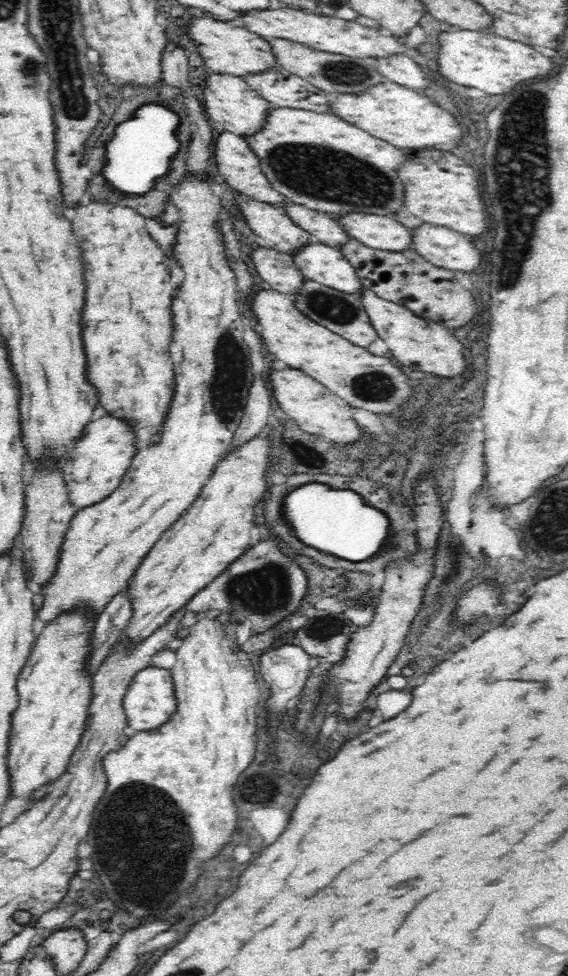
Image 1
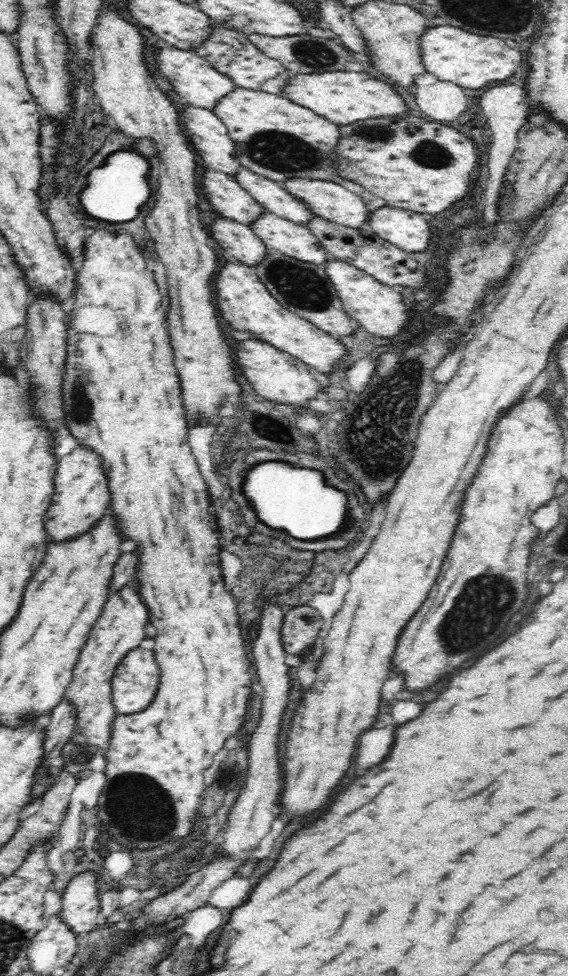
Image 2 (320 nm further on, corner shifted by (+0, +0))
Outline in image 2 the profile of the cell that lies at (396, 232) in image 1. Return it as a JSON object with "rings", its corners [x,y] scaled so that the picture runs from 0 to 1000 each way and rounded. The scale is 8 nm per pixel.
{"rings":[[[504,184],[498,192],[532,206],[555,221],[600,230],[623,236],[637,236],[651,228],[655,217],[625,198],[602,190],[572,184]]]}

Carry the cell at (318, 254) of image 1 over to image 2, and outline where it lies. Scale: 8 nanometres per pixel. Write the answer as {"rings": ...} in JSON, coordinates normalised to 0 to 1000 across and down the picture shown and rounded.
{"rings":[[[465,217],[442,234],[468,252],[500,262],[539,267],[556,274],[569,274],[588,266],[540,232],[518,230],[477,217]]]}

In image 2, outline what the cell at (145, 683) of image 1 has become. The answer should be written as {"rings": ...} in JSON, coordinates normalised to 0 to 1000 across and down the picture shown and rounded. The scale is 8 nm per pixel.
{"rings":[[[246,663],[225,670],[197,695],[197,718],[208,733],[257,727],[282,701],[282,685],[269,666]]]}

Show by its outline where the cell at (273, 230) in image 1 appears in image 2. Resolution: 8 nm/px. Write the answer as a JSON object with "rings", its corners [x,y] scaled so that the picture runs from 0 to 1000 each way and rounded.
{"rings":[[[356,172],[359,199],[387,222],[444,233],[470,217],[414,181]]]}

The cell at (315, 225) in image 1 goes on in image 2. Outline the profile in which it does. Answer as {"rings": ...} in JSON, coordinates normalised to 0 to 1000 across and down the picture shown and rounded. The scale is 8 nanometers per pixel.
{"rings":[[[433,171],[423,172],[412,181],[470,217],[537,233],[553,225],[555,219],[493,186],[465,182]]]}

